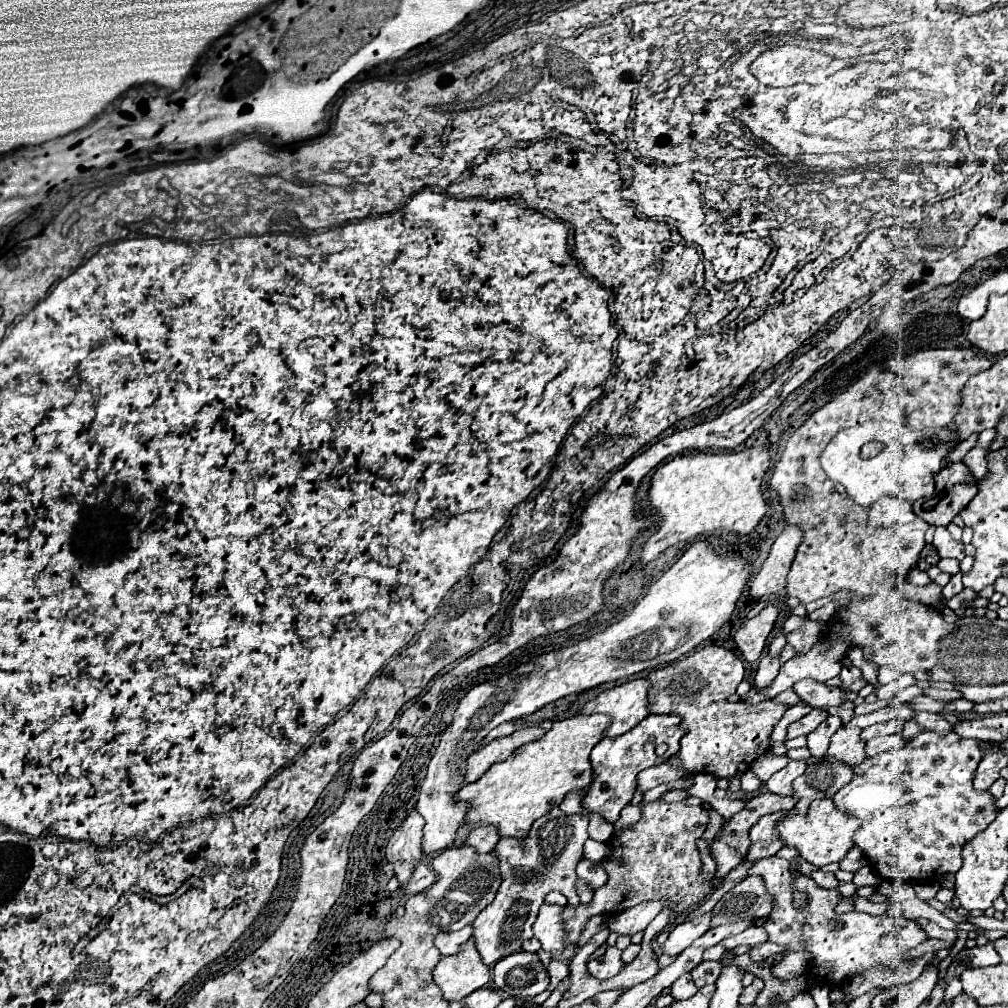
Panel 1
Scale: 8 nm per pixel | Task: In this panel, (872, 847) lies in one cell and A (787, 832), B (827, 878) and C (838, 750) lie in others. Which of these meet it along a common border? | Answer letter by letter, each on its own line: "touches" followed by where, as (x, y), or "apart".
A: touches (848, 814)
B: apart
C: touches (861, 762)

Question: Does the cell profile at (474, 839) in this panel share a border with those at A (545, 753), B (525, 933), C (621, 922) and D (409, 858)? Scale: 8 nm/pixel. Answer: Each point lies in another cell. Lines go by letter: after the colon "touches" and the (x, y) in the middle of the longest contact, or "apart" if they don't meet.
A: touches (494, 826)
B: touches (496, 844)
C: apart
D: apart

